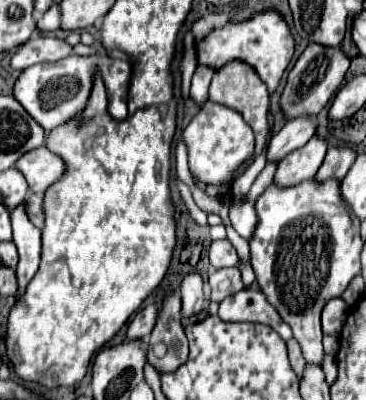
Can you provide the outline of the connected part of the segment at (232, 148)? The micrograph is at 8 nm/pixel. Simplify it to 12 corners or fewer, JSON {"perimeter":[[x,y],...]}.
{"perimeter":[[209,100],[183,130],[191,174],[231,186],[251,128]]}

